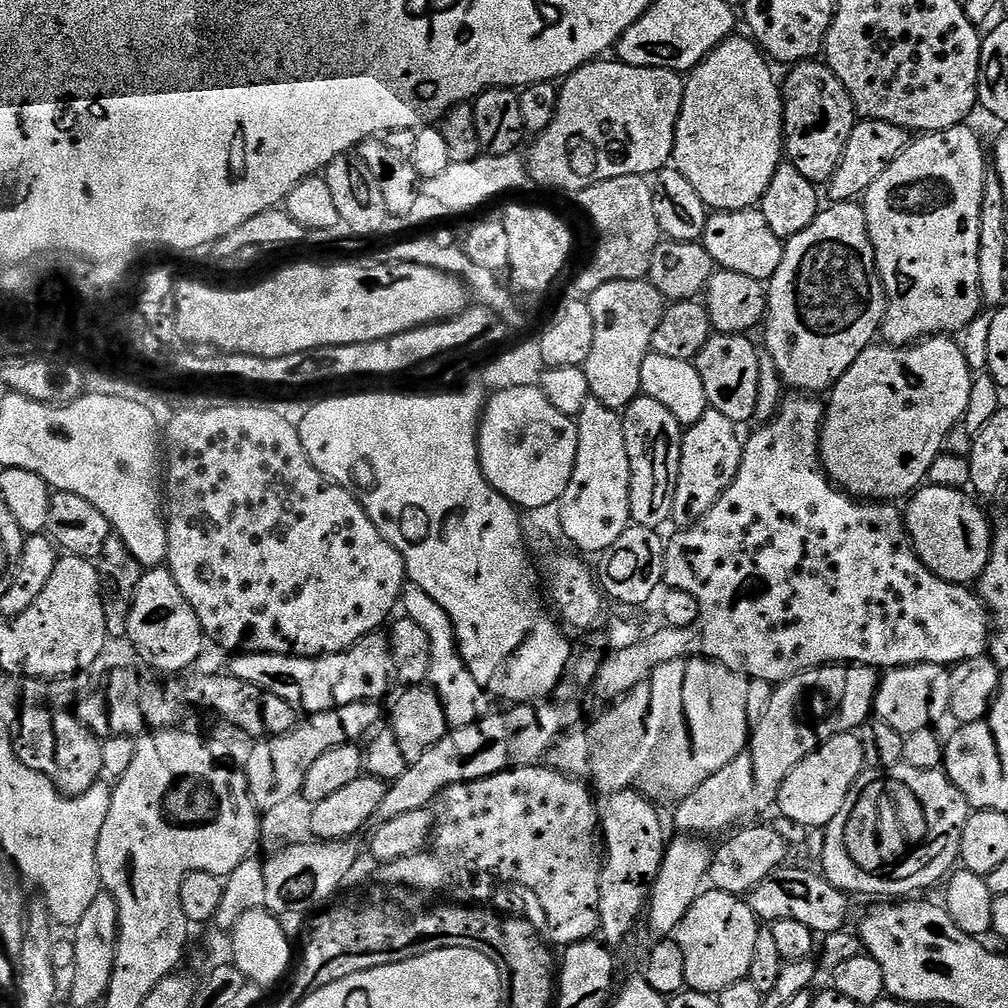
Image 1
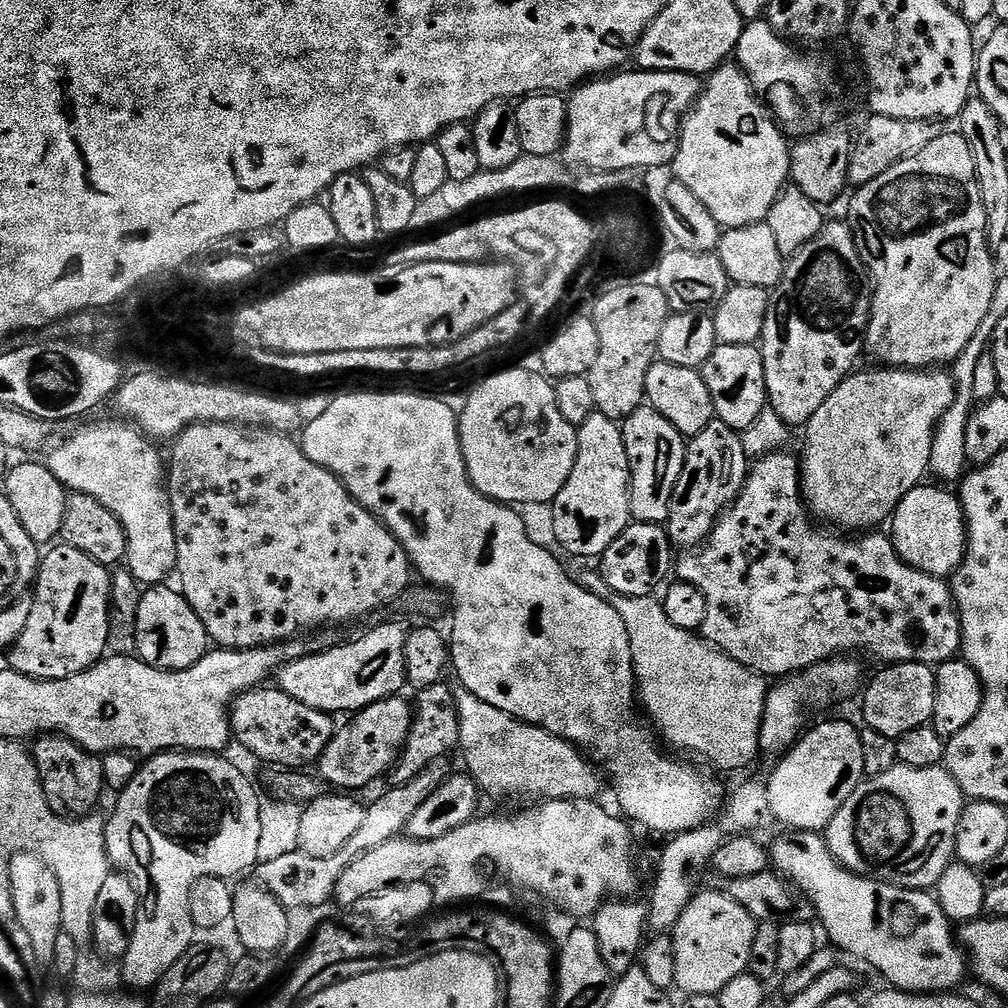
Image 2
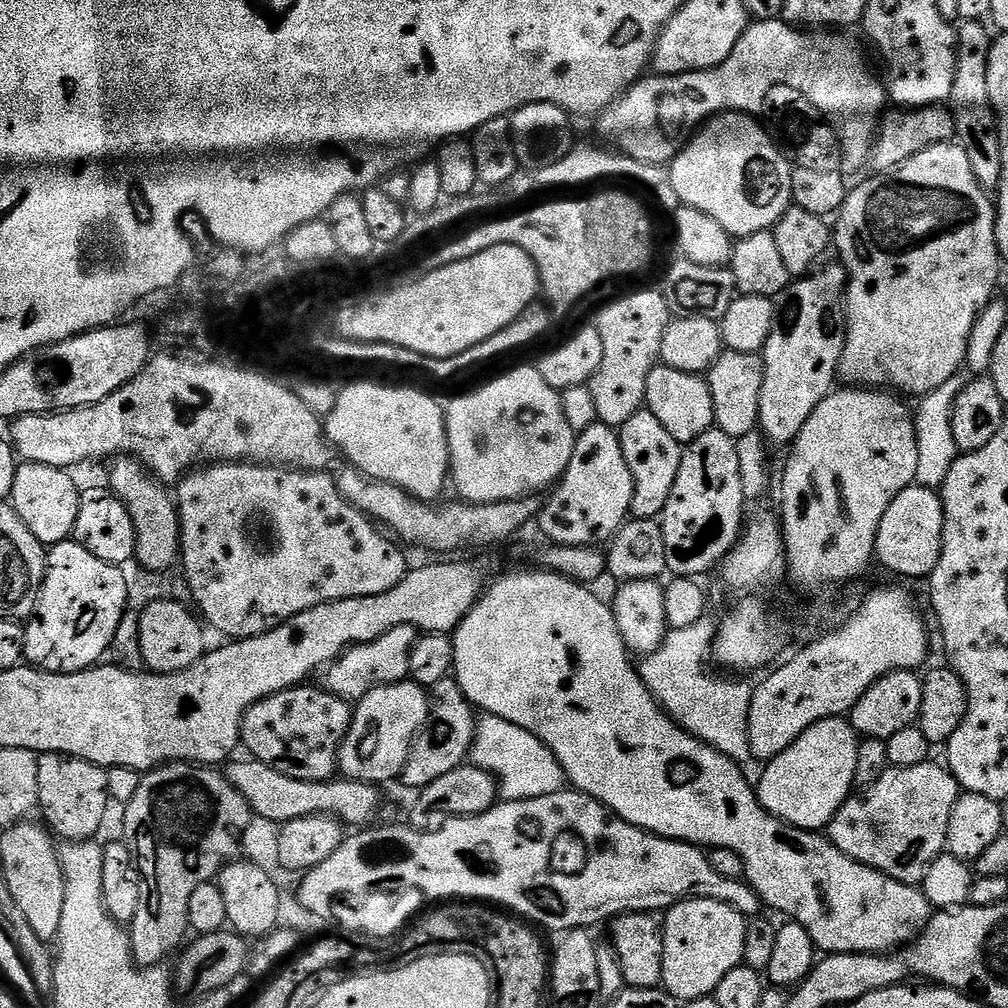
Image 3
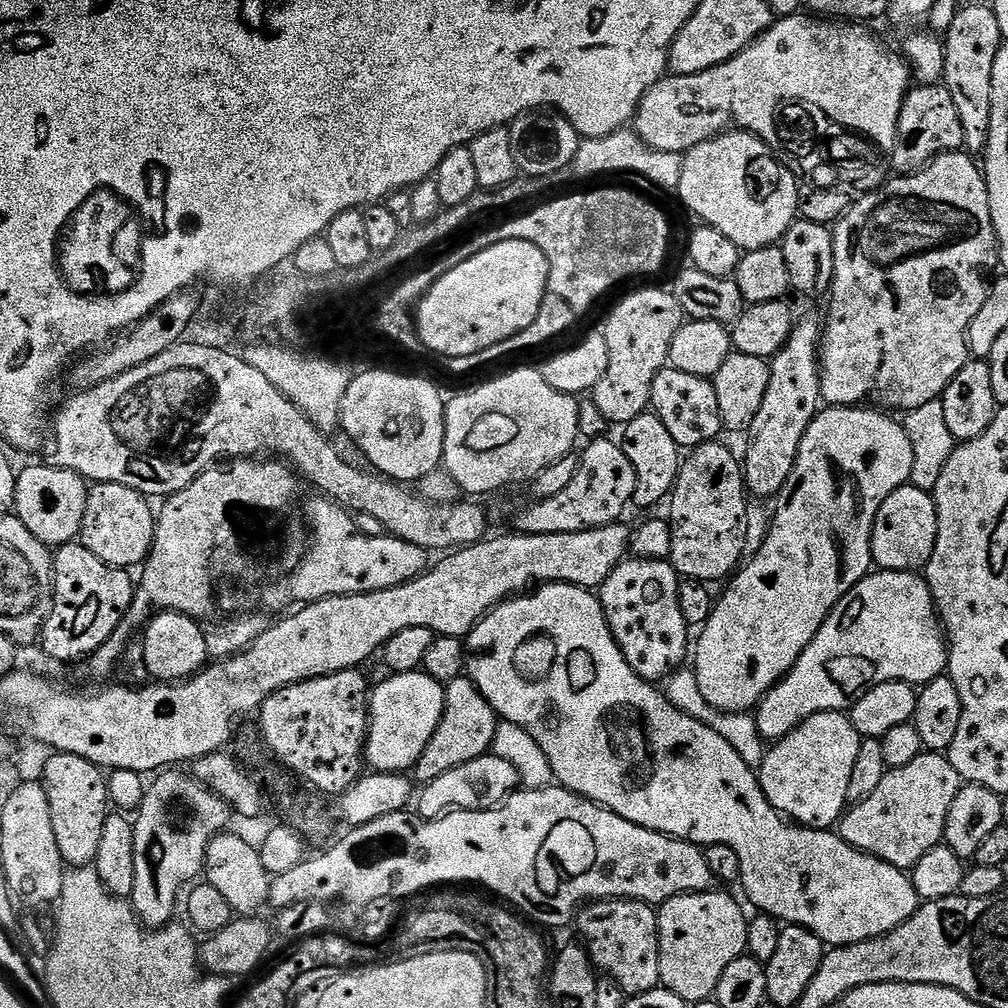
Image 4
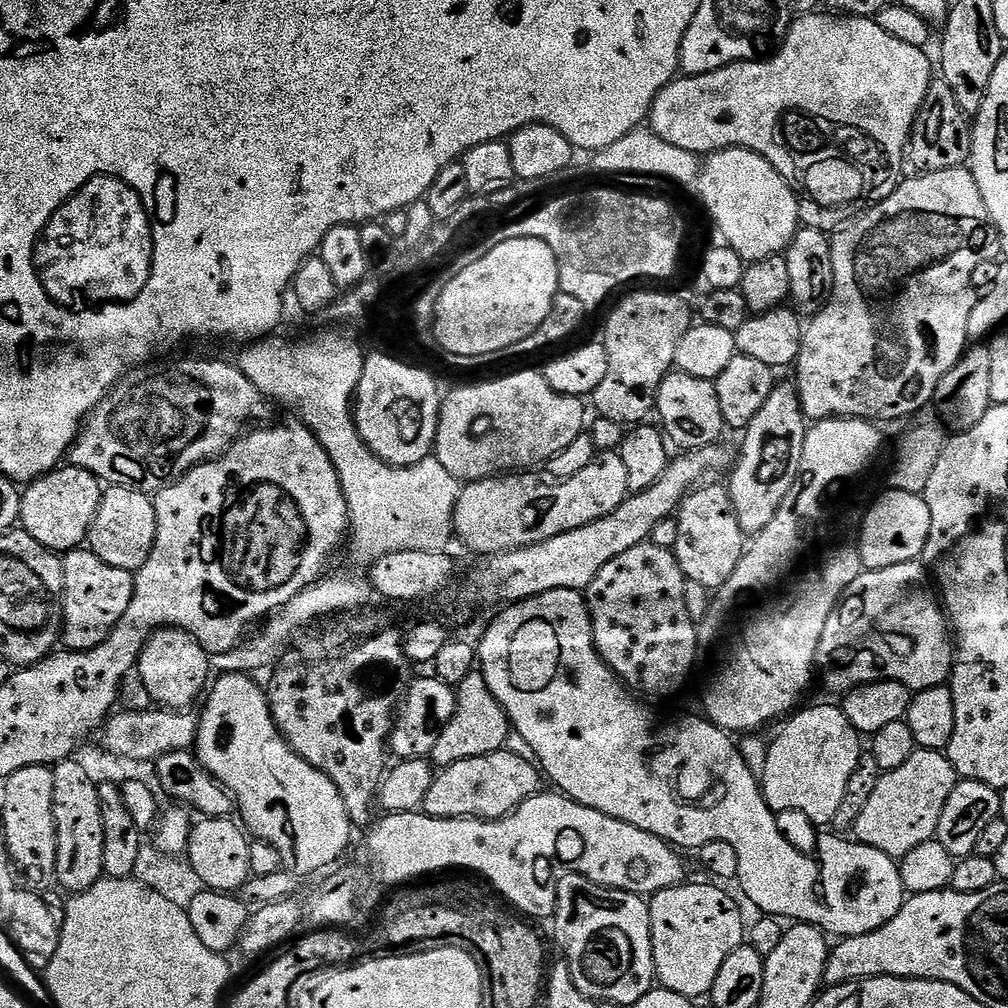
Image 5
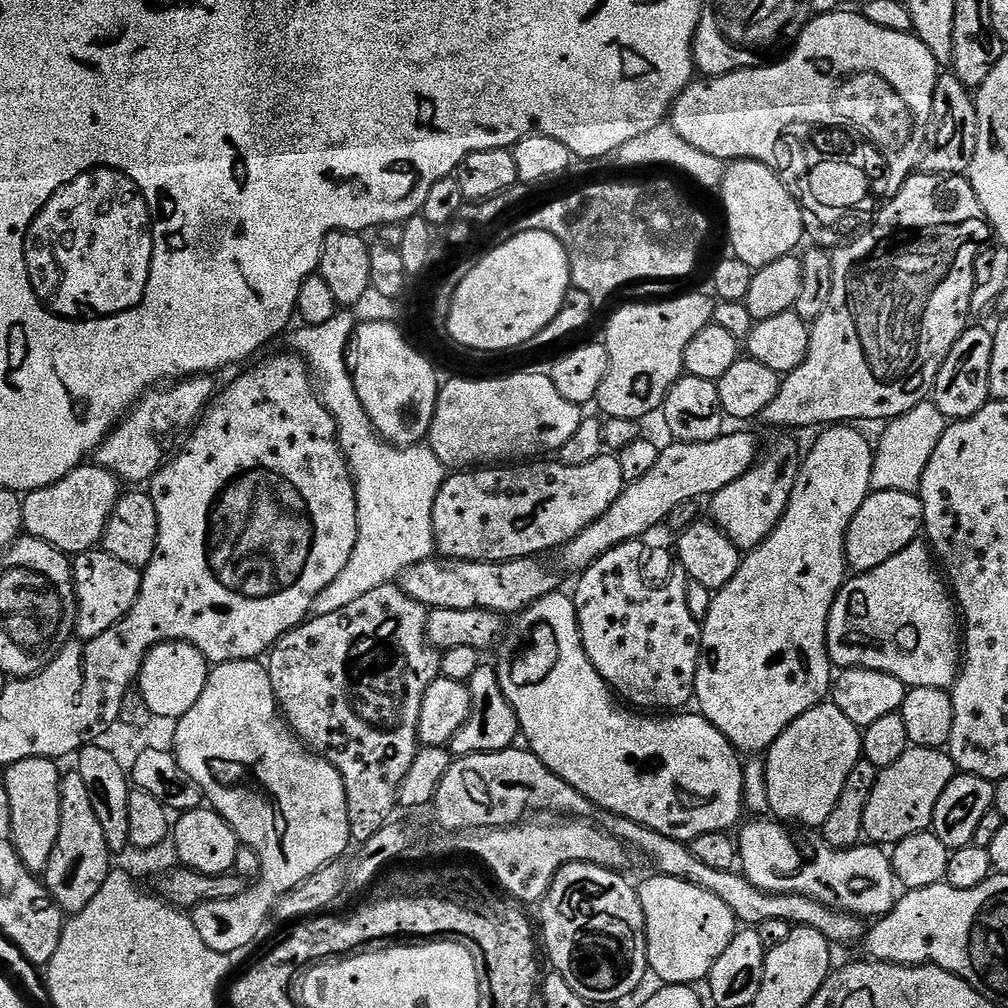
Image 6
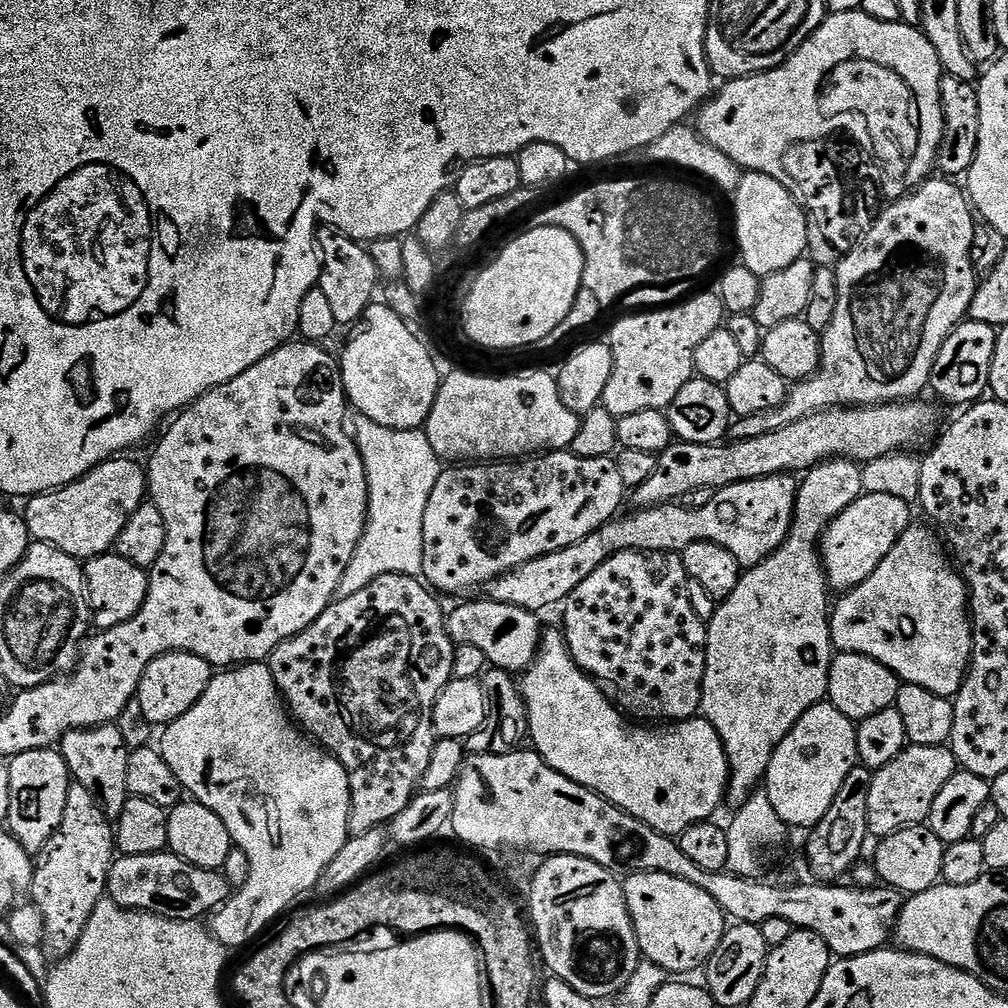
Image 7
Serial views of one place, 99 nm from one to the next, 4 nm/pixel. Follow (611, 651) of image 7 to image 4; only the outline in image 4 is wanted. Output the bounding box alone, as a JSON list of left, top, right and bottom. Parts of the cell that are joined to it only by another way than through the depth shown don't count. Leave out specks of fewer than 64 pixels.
[598,558,690,682]

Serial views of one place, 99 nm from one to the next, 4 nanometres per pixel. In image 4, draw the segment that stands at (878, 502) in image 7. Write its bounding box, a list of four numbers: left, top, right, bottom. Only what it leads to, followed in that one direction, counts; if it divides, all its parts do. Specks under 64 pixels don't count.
[872,482,938,572]

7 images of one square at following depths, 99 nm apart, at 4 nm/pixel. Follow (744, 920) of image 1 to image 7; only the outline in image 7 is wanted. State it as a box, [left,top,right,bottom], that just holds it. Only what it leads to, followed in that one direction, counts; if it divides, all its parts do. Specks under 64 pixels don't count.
[622,872,726,974]

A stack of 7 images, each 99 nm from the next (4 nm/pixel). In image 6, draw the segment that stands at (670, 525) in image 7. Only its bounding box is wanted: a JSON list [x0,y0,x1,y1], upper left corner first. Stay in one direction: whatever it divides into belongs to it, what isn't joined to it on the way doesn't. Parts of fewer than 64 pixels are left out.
[402,435,802,618]

